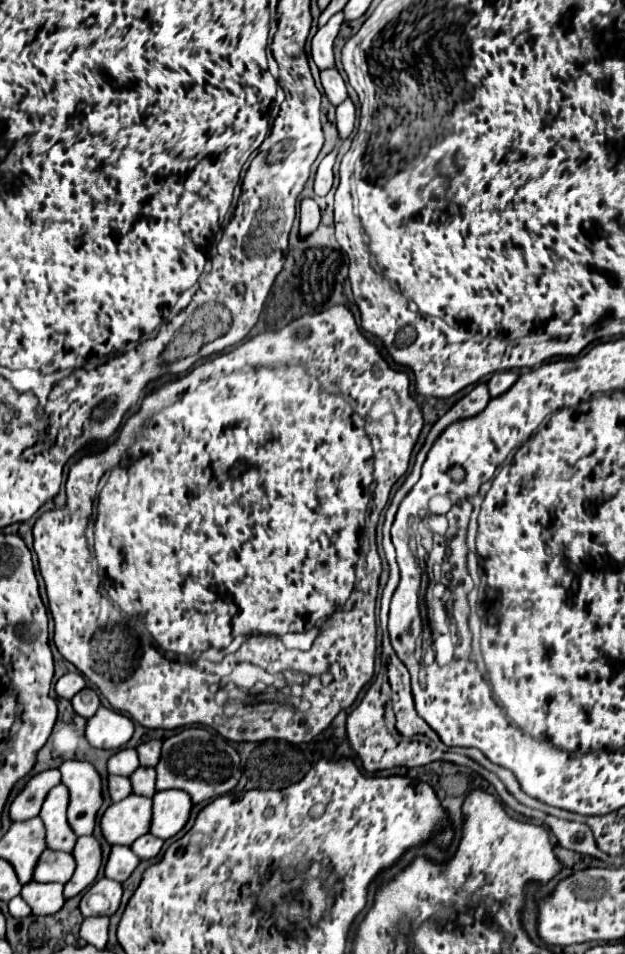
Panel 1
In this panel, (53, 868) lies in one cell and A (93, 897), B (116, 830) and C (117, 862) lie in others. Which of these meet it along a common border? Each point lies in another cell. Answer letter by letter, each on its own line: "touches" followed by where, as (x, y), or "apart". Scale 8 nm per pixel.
A: apart
B: apart
C: apart

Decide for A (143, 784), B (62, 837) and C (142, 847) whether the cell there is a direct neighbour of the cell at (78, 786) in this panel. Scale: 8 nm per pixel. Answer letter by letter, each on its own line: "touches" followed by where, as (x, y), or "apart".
A: apart
B: touches (66, 809)
C: apart

